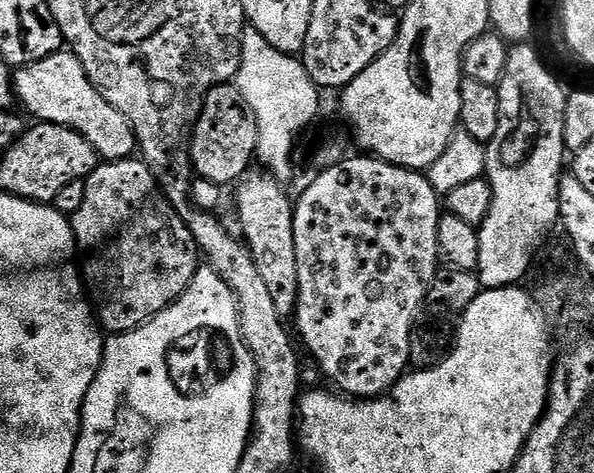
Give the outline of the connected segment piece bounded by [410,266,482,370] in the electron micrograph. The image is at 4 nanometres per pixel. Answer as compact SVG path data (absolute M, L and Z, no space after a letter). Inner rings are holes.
M447 266L437 271L434 282L428 287L428 293L424 295L424 302L420 305L420 312L416 316L410 334L411 363L417 369L423 370L432 367L433 364L439 364L448 355L454 344L453 321L463 316L470 302L474 302L474 298L481 291L480 277L476 272Z

